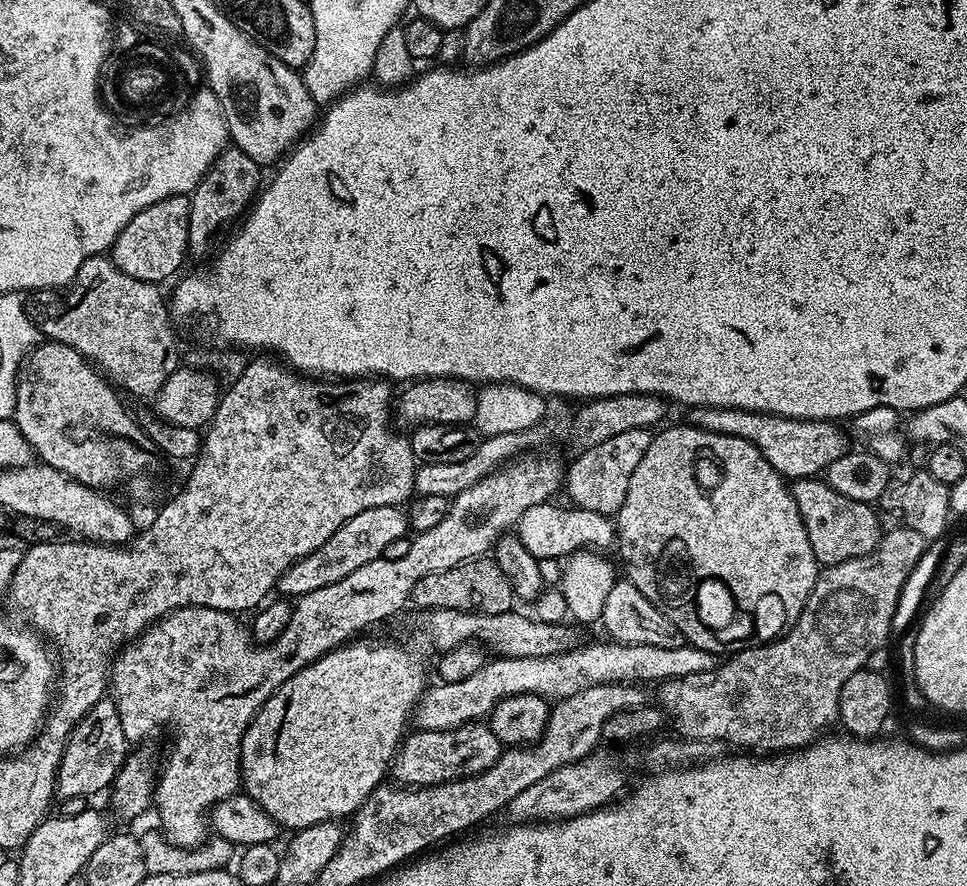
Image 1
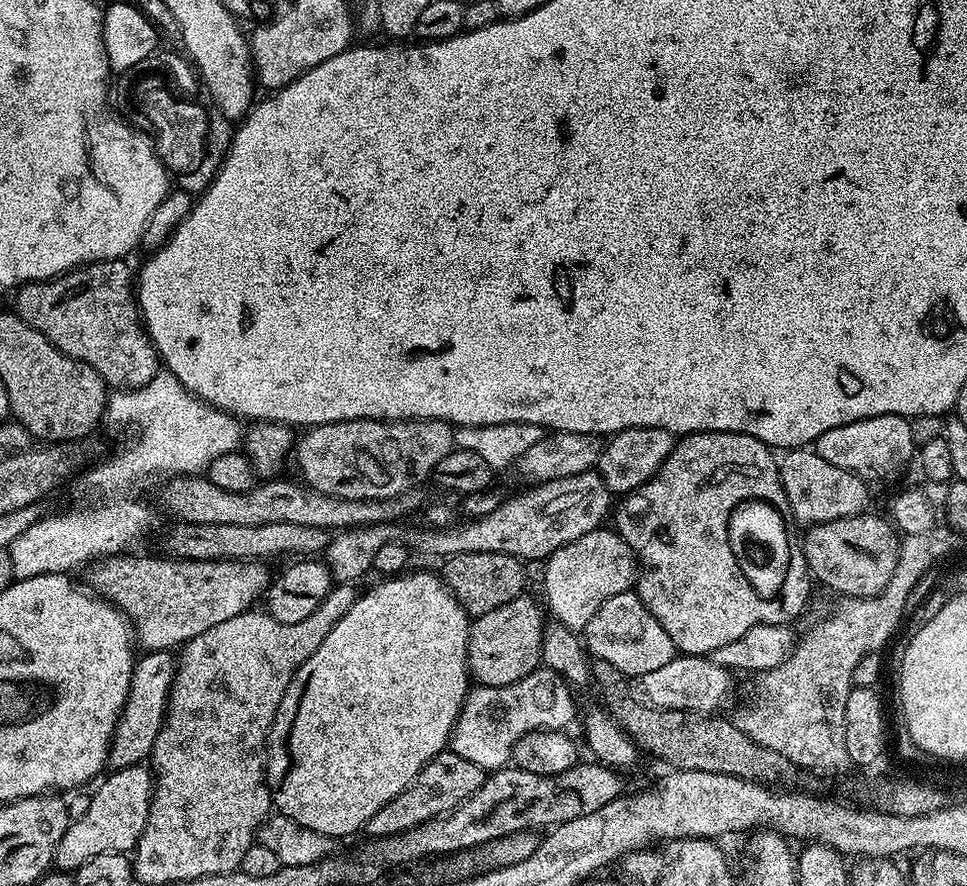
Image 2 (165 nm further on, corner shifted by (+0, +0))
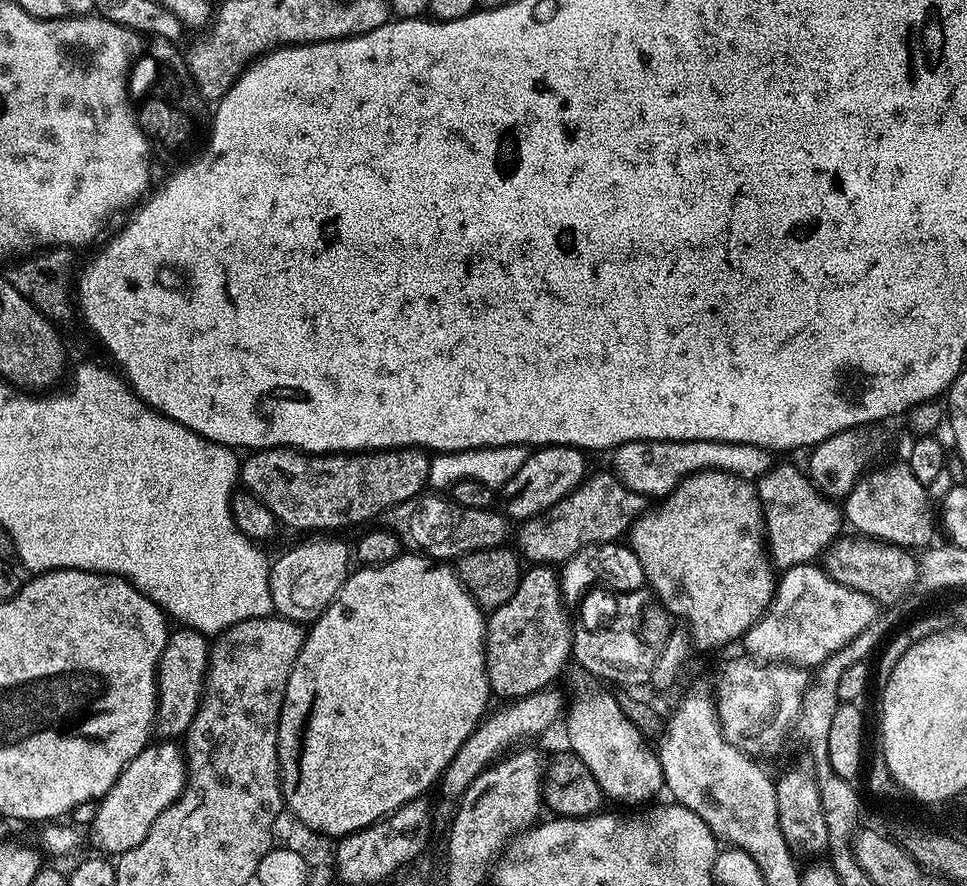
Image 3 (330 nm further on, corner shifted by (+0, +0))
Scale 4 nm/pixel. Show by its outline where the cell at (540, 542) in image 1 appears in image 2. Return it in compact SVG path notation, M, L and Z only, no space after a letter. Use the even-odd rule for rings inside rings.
M601 526L590 534L582 534L582 538L562 546L548 557L543 565L547 611L574 634L583 633L606 598L633 591L638 580L638 561L632 547L619 532L606 529Z

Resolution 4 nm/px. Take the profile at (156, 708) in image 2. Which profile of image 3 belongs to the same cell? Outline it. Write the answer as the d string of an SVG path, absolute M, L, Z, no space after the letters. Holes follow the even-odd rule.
M183 626L169 631L168 645L162 650L158 673L158 728L168 735L165 737L183 737L194 722L194 714L198 714L200 700L204 697L209 651L210 640L203 632Z

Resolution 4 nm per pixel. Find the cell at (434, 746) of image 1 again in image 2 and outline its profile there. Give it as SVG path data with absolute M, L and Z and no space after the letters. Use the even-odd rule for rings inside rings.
M450 750L440 752L418 773L410 787L386 802L386 806L382 806L382 810L378 810L374 818L370 818L367 835L370 834L369 837L372 838L396 836L422 822L433 820L435 816L447 816L462 801L468 800L474 790L481 788L485 775L484 769L474 766L474 762L466 762L466 758Z

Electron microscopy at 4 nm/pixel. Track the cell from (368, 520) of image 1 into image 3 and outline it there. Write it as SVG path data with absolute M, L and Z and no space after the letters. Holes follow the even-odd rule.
M591 475L584 483L562 498L553 508L546 509L541 516L533 516L519 525L518 540L525 561L533 565L563 565L571 556L578 555L583 548L591 548L594 544L611 544L619 541L620 536L629 531L645 511L645 497L630 490L615 475Z

